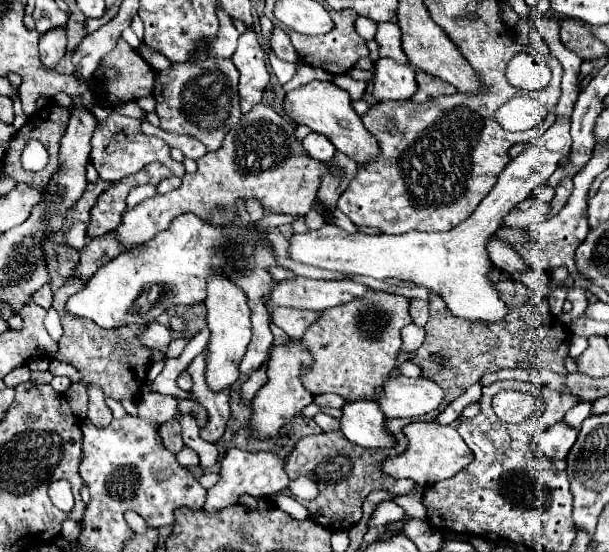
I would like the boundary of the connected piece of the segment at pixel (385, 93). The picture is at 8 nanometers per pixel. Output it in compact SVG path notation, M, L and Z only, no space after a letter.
M379 59L375 69L373 97L377 101L409 101L417 91L415 69L391 59Z

